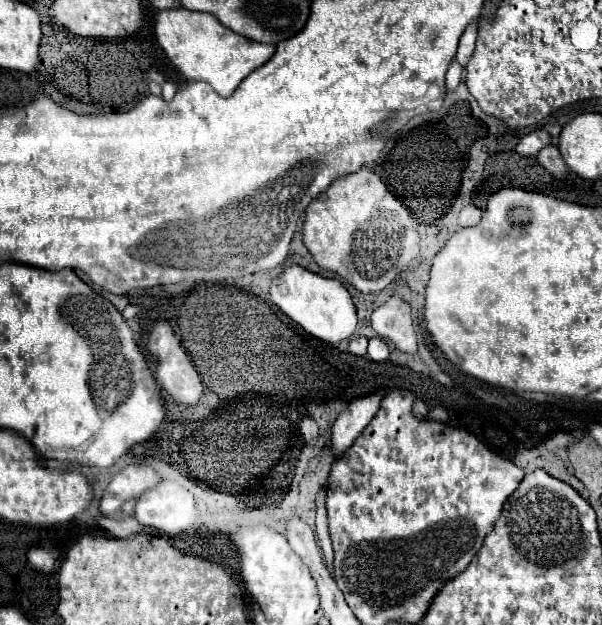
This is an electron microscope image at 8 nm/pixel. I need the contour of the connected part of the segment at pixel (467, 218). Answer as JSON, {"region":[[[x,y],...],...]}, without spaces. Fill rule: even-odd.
{"region":[[[467,207],[461,211],[459,215],[459,223],[461,227],[469,227],[469,225],[477,225],[477,221],[481,219],[481,211],[479,209],[473,209],[473,207]]]}

